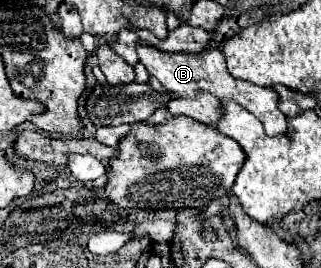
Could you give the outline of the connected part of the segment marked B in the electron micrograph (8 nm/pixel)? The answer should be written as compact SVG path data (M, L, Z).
M138 46L138 58L146 66L150 76L154 76L172 96L194 98L200 90L204 90L220 100L236 102L248 112L252 112L264 124L264 130L268 136L282 136L288 130L286 116L278 108L276 90L274 88L266 90L264 86L260 88L250 82L238 82L236 78L232 78L230 72L226 70L224 54L218 48L206 48L202 54L170 54L170 52L160 52L156 48L150 48L150 46Z

